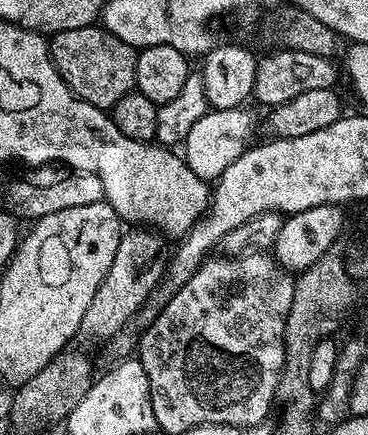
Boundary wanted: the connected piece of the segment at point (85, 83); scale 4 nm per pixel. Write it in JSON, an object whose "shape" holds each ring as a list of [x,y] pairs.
{"shape":[[[95,24],[84,28],[72,28],[49,39],[50,59],[60,76],[75,94],[79,94],[88,104],[99,106],[109,111],[125,94],[135,89],[136,60],[138,55],[135,47],[124,44],[116,36]]]}

